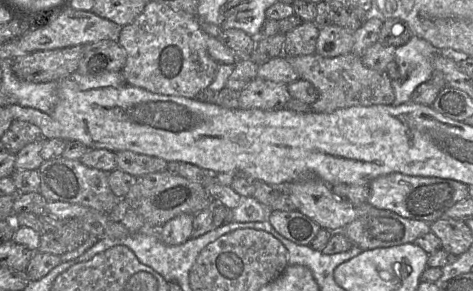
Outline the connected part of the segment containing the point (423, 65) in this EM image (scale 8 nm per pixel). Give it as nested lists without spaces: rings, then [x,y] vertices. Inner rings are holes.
[[[412,36],[408,42],[396,47],[394,60],[399,66],[400,77],[391,79],[395,93],[392,105],[409,102],[417,86],[431,79],[433,60],[441,53],[431,43],[417,36]]]

